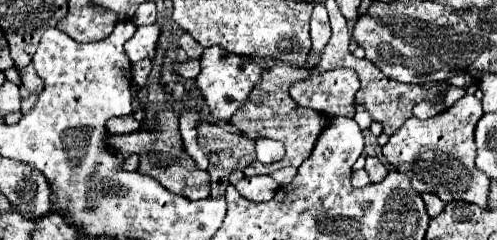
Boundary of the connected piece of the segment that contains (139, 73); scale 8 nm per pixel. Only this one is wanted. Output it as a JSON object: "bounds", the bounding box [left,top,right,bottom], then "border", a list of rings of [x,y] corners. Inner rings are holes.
{"bounds":[132,63,152,87],"border":[[[134,63],[132,65],[132,75],[134,75],[134,83],[138,87],[144,87],[148,81],[148,75],[152,71],[152,63]]]}

